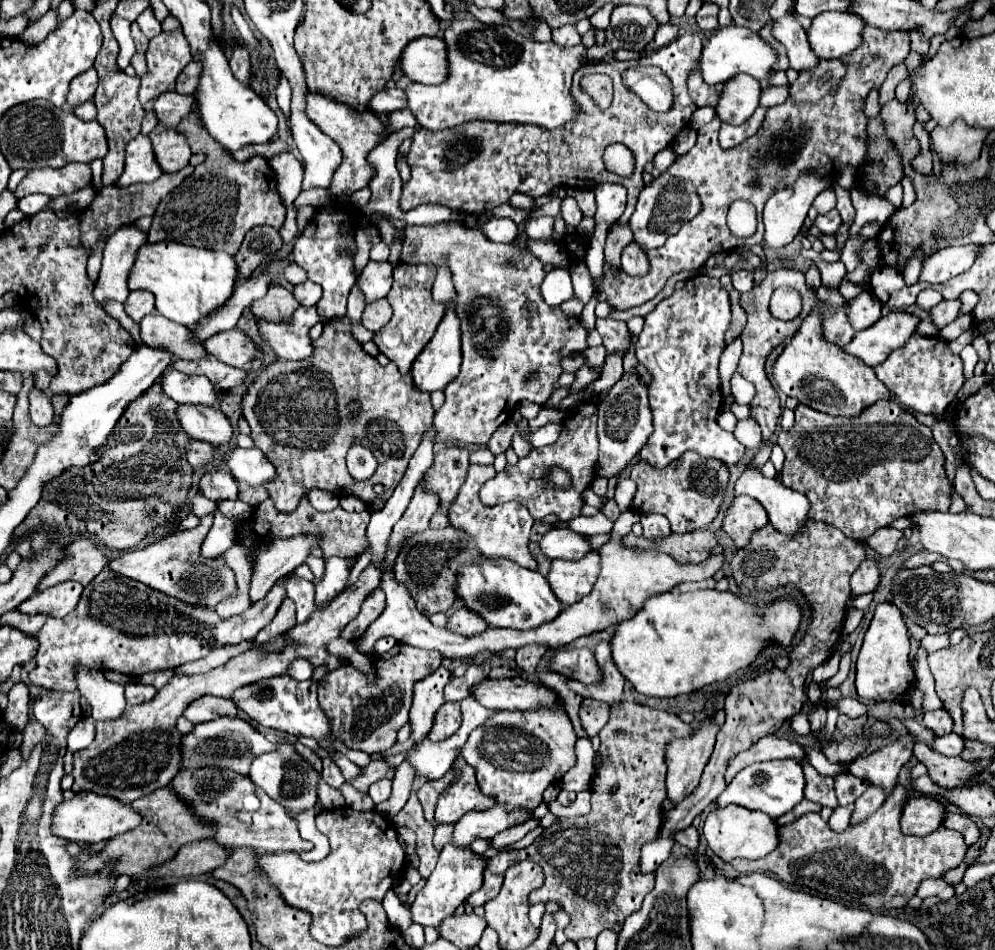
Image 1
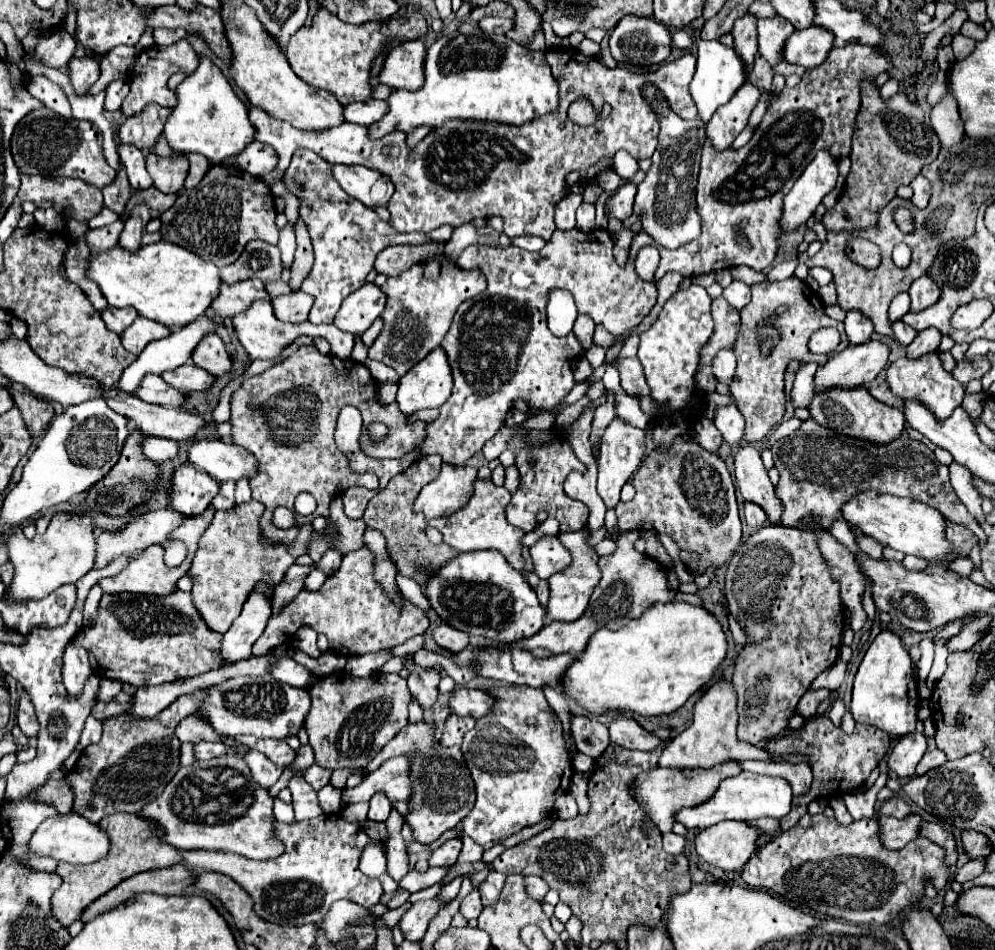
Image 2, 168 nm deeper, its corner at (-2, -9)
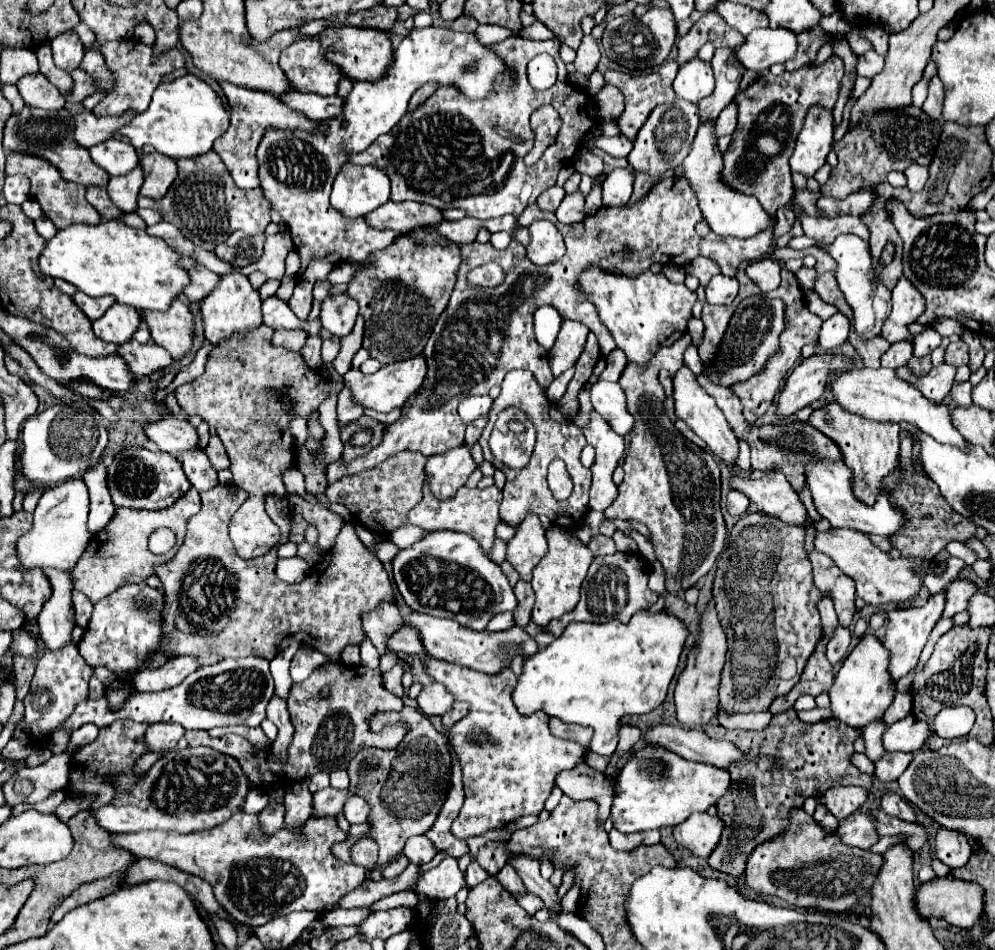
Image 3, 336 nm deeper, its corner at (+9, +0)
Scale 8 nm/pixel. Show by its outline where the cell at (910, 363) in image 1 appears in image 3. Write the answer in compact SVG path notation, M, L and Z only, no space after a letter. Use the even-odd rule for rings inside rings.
M940 364L938 368L932 368L928 376L924 378L912 378L910 372L902 366L900 370L896 370L896 374L900 378L908 378L912 380L912 384L932 402L940 402L950 390L952 390L952 384L954 384L954 374L956 374L956 368L950 366L950 364Z

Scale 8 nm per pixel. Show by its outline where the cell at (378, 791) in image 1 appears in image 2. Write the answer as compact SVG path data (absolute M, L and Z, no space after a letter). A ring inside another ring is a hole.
M375 793L375 797L371 797L369 801L369 819L373 821L385 821L389 817L391 811L391 801L387 801L387 797L383 797L383 793Z

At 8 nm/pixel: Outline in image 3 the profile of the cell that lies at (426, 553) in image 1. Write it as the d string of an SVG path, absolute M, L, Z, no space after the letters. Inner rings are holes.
M400 452L368 472L340 478L336 484L328 488L328 498L332 502L346 506L352 512L352 516L370 532L388 536L394 528L406 524L408 510L412 510L412 506L420 502L422 484L426 478L426 460L428 458L420 452Z

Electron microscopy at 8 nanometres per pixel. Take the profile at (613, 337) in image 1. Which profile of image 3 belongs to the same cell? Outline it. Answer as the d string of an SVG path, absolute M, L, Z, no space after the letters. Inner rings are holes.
M684 334L680 340L674 342L670 348L660 348L656 356L648 362L648 366L640 368L638 364L628 364L626 370L620 376L620 386L628 398L628 412L634 416L634 426L628 434L628 448L624 454L624 480L618 484L618 498L612 502L612 508L606 510L606 518L634 518L648 526L650 530L650 542L654 544L654 552L658 562L664 568L666 574L666 592L678 594L680 590L692 588L702 576L710 572L714 566L718 554L724 548L726 538L726 526L722 520L720 510L720 468L714 460L714 456L708 450L698 448L696 444L688 442L672 424L672 420L664 414L664 390L658 382L658 372L662 368L666 370L678 370L684 362L684 350L690 346L690 336Z

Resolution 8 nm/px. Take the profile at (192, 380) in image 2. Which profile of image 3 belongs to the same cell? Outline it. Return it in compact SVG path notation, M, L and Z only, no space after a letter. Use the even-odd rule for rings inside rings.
M128 340L128 342L118 346L116 354L120 354L120 358L132 368L136 378L156 374L172 362L170 354L164 348L160 348L156 344L150 344L150 342L140 344L136 340Z

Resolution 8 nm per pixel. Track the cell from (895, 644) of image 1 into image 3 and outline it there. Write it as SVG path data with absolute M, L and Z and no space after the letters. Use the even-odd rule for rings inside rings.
M864 636L860 644L842 662L832 688L828 690L832 716L852 728L864 728L874 720L882 720L882 714L894 700L894 686L888 674L888 650L874 636Z

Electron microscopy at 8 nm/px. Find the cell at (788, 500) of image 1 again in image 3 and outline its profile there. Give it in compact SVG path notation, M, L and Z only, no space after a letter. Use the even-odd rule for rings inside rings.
M682 366L674 374L674 378L672 378L672 386L674 386L672 398L674 398L674 414L676 414L676 418L684 420L690 426L690 430L694 434L698 434L708 444L708 448L712 452L716 452L716 456L720 456L726 464L734 466L734 458L738 454L738 438L734 436L730 424L726 422L724 414L720 412L720 408L716 406L716 402L712 400L712 396L708 396L704 392L704 388L698 384L696 376L692 374L692 370L686 368L686 366Z

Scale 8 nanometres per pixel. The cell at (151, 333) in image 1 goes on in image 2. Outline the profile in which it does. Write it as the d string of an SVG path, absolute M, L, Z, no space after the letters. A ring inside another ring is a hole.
M137 317L135 323L121 333L121 341L123 341L123 347L127 351L139 355L149 341L163 339L169 333L171 331L165 325L159 325L157 321L151 321L151 319L145 319L145 317Z

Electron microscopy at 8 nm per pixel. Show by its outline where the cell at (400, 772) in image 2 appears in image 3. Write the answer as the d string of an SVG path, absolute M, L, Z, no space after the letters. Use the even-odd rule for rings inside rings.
M324 788L318 790L312 798L312 814L310 816L336 816L342 812L342 806L346 802L346 798L350 798L350 790L340 792L334 788Z

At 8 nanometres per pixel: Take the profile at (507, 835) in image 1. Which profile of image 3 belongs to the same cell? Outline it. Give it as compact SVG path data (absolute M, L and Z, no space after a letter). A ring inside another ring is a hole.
M410 864L394 880L378 880L378 882L374 882L374 880L366 878L358 888L354 888L346 896L342 896L338 906L340 908L368 908L370 904L374 904L376 900L380 900L384 896L390 896L390 894L400 892L400 890L408 890L412 880L416 880L416 872L418 872L418 866Z

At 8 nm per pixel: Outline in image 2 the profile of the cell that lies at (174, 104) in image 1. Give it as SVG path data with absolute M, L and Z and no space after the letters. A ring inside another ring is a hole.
M147 105L139 115L129 117L119 127L121 143L151 149L151 145L157 143L157 137L163 135L163 121L167 121L167 113L171 113L171 109L163 109L163 105Z

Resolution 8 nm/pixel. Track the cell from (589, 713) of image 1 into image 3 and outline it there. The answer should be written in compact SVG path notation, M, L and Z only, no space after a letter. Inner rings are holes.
M552 718L548 722L548 726L550 726L550 732L556 738L578 742L584 748L588 748L588 744L590 744L590 738L592 738L592 730L590 728L584 728L584 726L578 726L578 724L566 724L566 722L556 720L556 718Z

